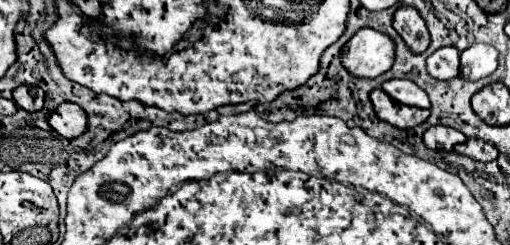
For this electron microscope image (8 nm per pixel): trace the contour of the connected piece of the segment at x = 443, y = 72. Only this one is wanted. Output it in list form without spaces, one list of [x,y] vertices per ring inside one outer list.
[[[441,47],[427,57],[427,73],[435,79],[455,79],[459,75],[459,51]]]

